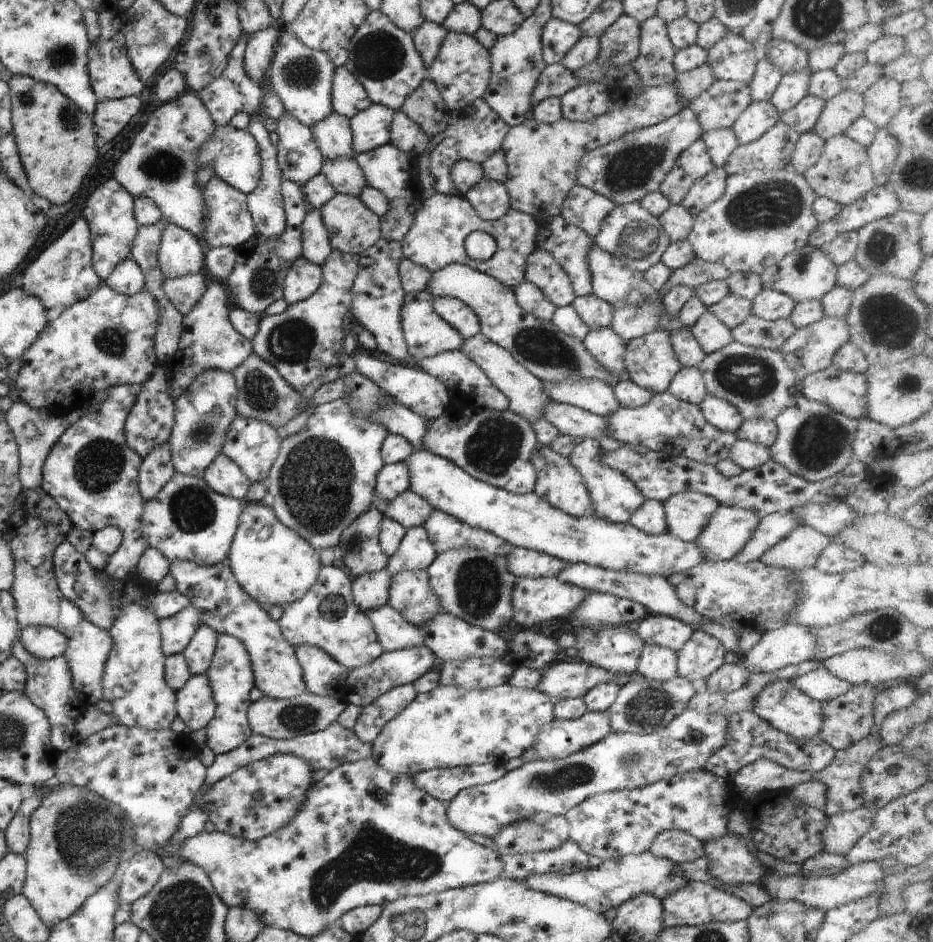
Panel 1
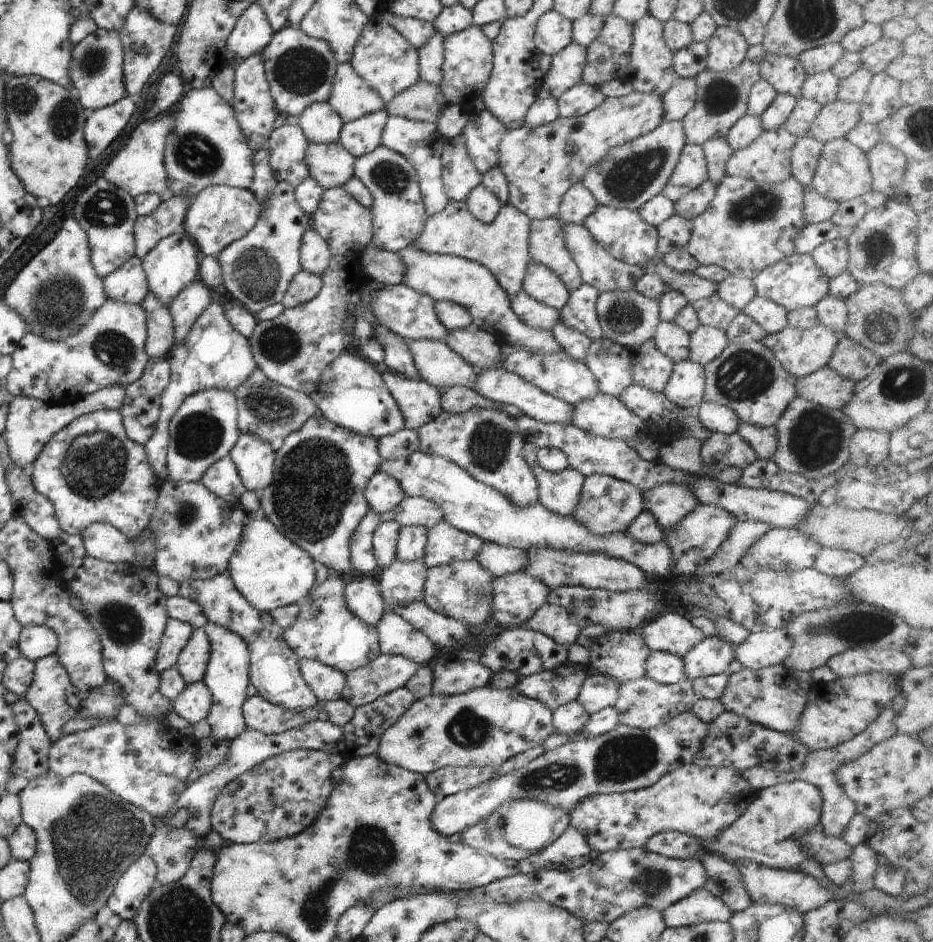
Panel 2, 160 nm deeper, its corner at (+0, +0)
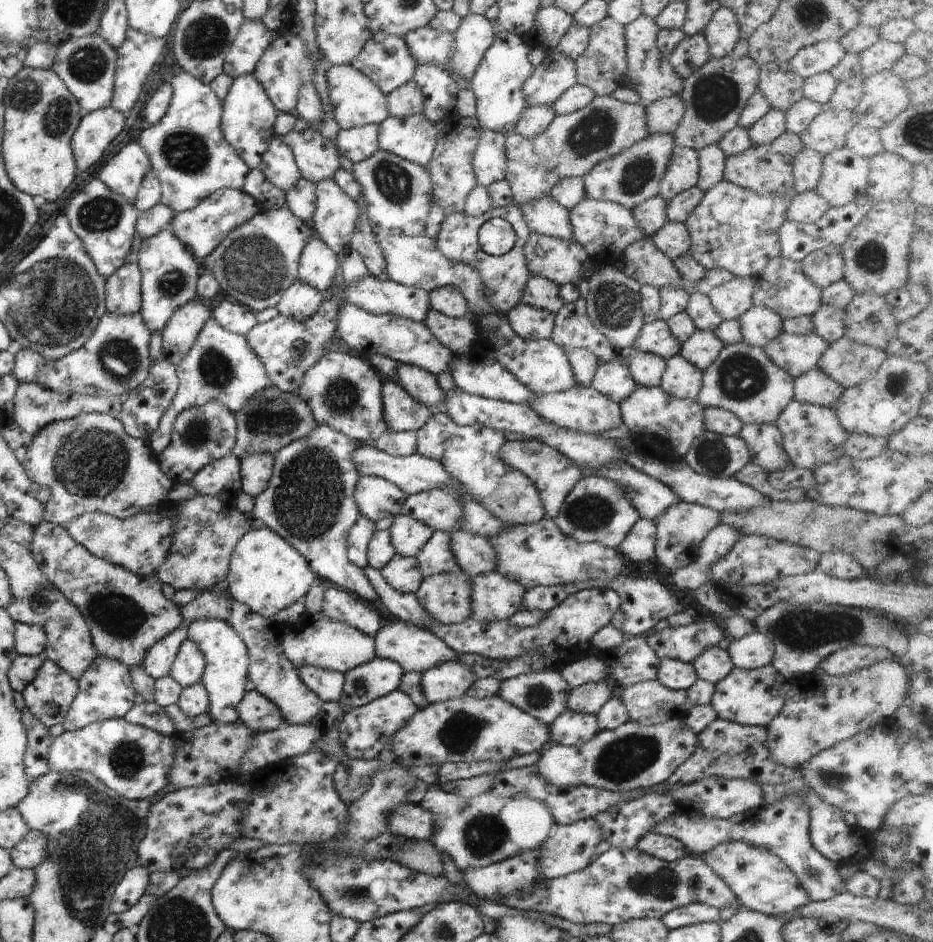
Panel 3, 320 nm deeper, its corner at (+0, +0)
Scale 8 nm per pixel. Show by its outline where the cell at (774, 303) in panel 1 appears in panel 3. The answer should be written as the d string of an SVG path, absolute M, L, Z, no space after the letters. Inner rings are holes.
M752 306L739 316L741 342L757 348L763 348L782 332L782 320L764 306Z

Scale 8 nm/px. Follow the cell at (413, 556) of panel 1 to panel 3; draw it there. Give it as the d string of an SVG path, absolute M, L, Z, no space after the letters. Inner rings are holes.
M397 513L387 532L394 551L404 557L414 557L433 534L432 528L407 515Z

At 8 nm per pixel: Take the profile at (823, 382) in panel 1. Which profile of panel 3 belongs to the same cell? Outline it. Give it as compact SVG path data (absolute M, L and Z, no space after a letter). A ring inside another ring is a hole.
M813 368L793 378L792 399L800 403L831 408L843 389L823 371Z

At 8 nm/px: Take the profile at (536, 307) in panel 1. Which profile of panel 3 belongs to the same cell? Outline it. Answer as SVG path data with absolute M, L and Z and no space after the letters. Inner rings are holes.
M519 302L505 315L511 330L523 340L540 341L551 334L554 314L547 311Z

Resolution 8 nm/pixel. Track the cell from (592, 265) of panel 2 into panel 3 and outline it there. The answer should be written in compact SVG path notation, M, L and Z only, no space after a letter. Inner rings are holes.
M549 195L527 201L518 207L530 232L566 241L572 240L568 210L557 204Z

